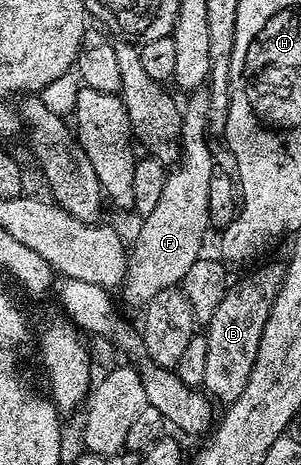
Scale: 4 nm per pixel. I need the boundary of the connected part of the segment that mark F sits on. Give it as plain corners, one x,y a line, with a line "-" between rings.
197,91
192,94
193,97
189,102
184,102
183,116
181,119
181,151
182,158
176,165
172,166
165,174
165,182
163,183
163,196
159,198
159,203
155,206
155,211
151,211
151,215
147,215
140,222
141,230
137,233
137,238
134,239
133,245
131,241
131,252
128,254
128,265
126,267
126,275
123,282
123,290
125,289
125,301
129,305
137,305
137,307
144,307
151,299
155,299
155,295
159,295
159,291
164,289
171,289
180,286
183,275
187,275
187,270
191,268
191,263
195,263
197,258
202,256
203,249
201,244
205,241
205,232
210,232
211,226
209,223
209,212
207,211
207,191
211,188
211,175
214,173
213,167
213,151
211,148
209,133
209,99
204,92

